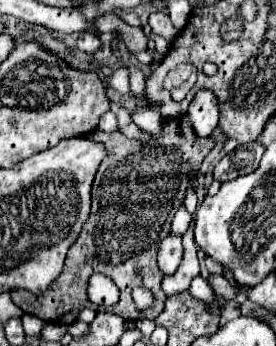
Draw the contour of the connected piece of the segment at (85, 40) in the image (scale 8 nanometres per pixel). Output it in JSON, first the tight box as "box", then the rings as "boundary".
{"box":[76,32,100,54],"boundary":[[[82,32],[80,36],[78,36],[78,40],[76,40],[76,46],[80,48],[80,50],[84,50],[84,52],[88,52],[88,54],[94,54],[98,48],[100,48],[100,38],[98,38],[98,34],[96,32]]]}

